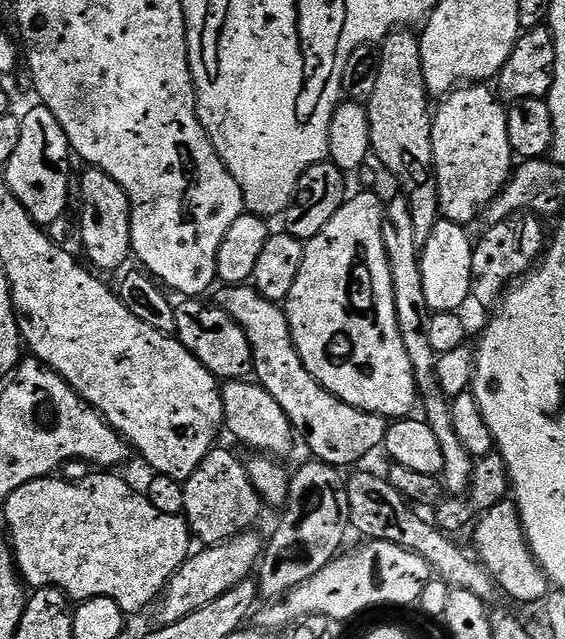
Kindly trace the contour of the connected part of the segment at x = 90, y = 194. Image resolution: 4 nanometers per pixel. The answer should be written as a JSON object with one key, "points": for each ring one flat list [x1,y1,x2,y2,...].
{"points":[[93,167,81,174,83,183,83,205,80,210,80,237,82,233,82,245,86,248,85,260,95,270,118,269,126,260,131,260,132,250,132,223,130,222,130,200,128,195,103,169]]}

